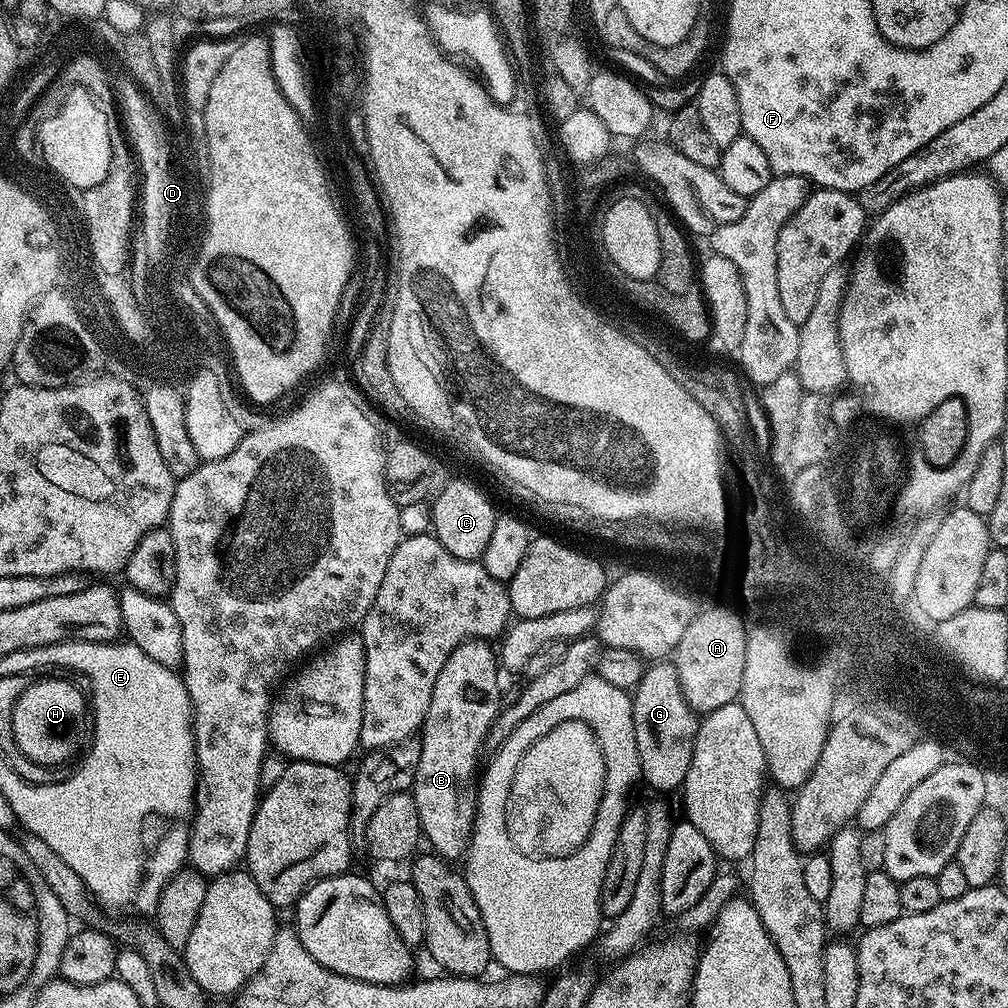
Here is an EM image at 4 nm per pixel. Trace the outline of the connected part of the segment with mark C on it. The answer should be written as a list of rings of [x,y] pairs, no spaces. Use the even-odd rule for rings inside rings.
[[[448,480],[440,488],[436,497],[431,497],[430,532],[436,537],[454,558],[463,560],[480,560],[486,550],[486,542],[490,542],[490,534],[494,534],[494,522],[497,509],[492,509],[488,496],[476,484],[468,480]]]

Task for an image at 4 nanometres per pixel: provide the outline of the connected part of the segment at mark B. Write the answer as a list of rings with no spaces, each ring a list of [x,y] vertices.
[[[468,640],[460,644],[450,654],[450,658],[446,658],[446,666],[442,666],[442,674],[438,674],[438,682],[434,682],[434,690],[430,694],[430,706],[426,710],[426,718],[422,725],[422,731],[418,736],[420,745],[420,757],[418,758],[418,770],[416,771],[416,780],[412,783],[411,794],[414,802],[418,806],[418,818],[420,819],[420,831],[423,839],[432,843],[431,851],[435,855],[449,861],[455,862],[456,859],[463,857],[468,850],[468,844],[472,841],[472,828],[475,827],[476,818],[476,797],[478,793],[478,769],[481,767],[482,760],[479,760],[480,751],[483,750],[484,744],[488,740],[488,732],[492,729],[492,723],[496,721],[496,717],[500,715],[502,707],[502,699],[500,700],[500,676],[496,673],[498,669],[497,653],[486,645],[489,643],[477,640]]]

